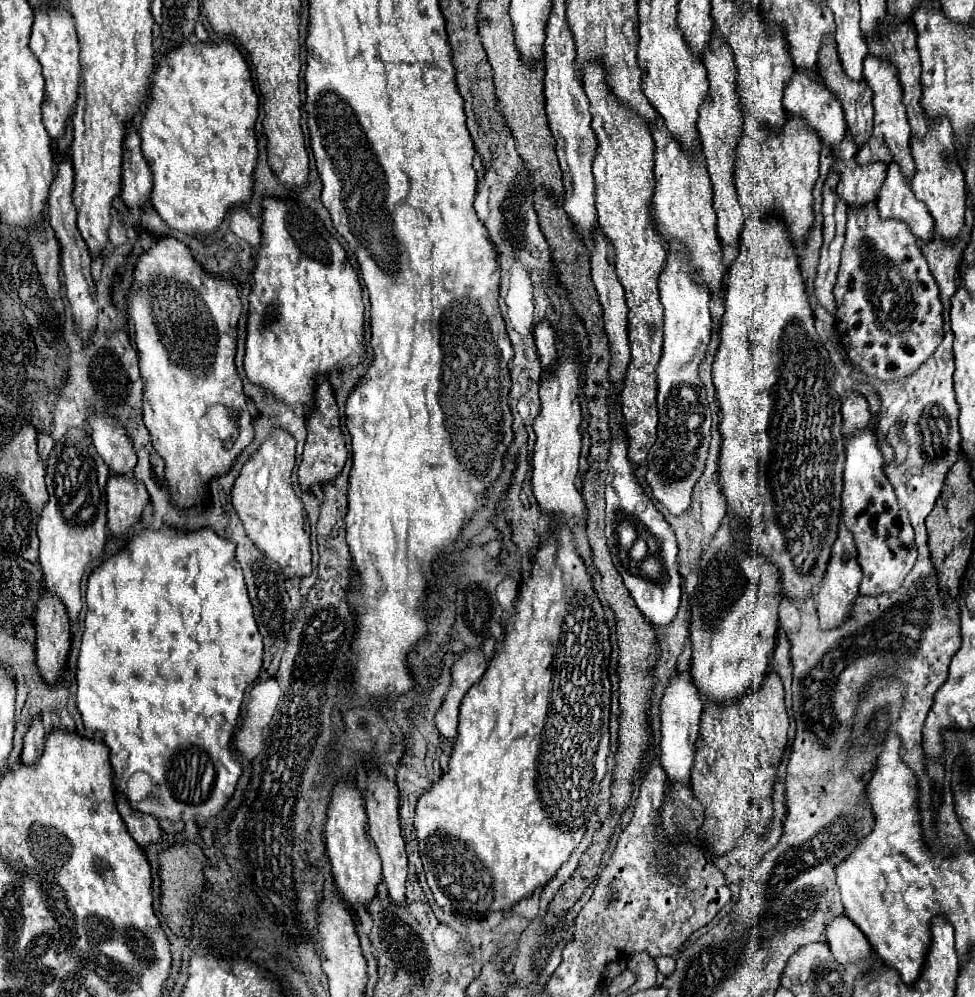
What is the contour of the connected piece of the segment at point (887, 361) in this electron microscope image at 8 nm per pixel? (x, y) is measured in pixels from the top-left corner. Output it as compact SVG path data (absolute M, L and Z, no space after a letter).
M875 204L855 208L849 214L845 244L841 250L841 266L833 288L837 302L835 328L849 360L859 366L863 374L879 378L885 384L899 382L911 376L911 372L915 372L915 368L919 368L919 364L923 364L943 342L943 304L939 288L927 268L921 246L903 222L881 220Z

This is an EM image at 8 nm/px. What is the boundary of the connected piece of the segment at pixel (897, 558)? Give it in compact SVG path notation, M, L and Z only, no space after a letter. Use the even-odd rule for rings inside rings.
M869 426L865 430L857 430L853 438L847 440L847 462L843 472L843 524L853 534L855 548L859 552L859 566L863 570L859 594L881 596L899 590L917 558L913 540L915 534L909 524L907 510L897 504L893 486L887 484L887 478L883 476L883 456Z

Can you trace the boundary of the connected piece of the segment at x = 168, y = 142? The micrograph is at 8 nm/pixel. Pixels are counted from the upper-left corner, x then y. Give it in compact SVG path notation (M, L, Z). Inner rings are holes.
M185 42L163 56L153 76L151 102L141 120L141 150L153 172L151 206L173 230L189 236L211 236L231 208L247 204L253 196L253 172L257 166L255 120L259 116L259 98L253 88L251 72L241 52L229 44Z

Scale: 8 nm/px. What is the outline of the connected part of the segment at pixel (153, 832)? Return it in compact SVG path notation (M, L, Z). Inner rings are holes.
M117 792L117 808L119 808L119 814L121 818L125 820L131 836L145 848L157 840L163 838L163 830L159 828L157 820L151 818L151 816L145 816L137 810L131 810L131 806L127 804L125 796L121 792Z

